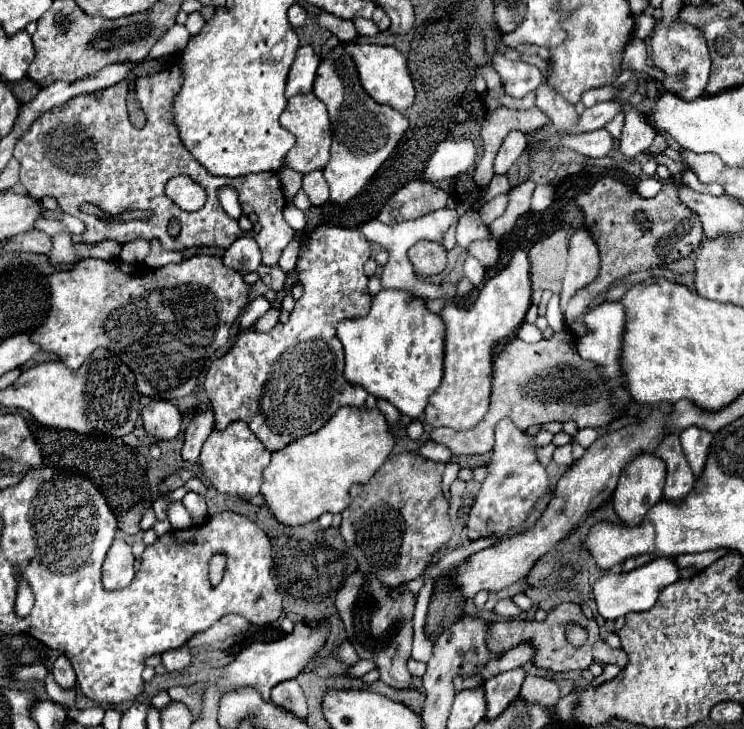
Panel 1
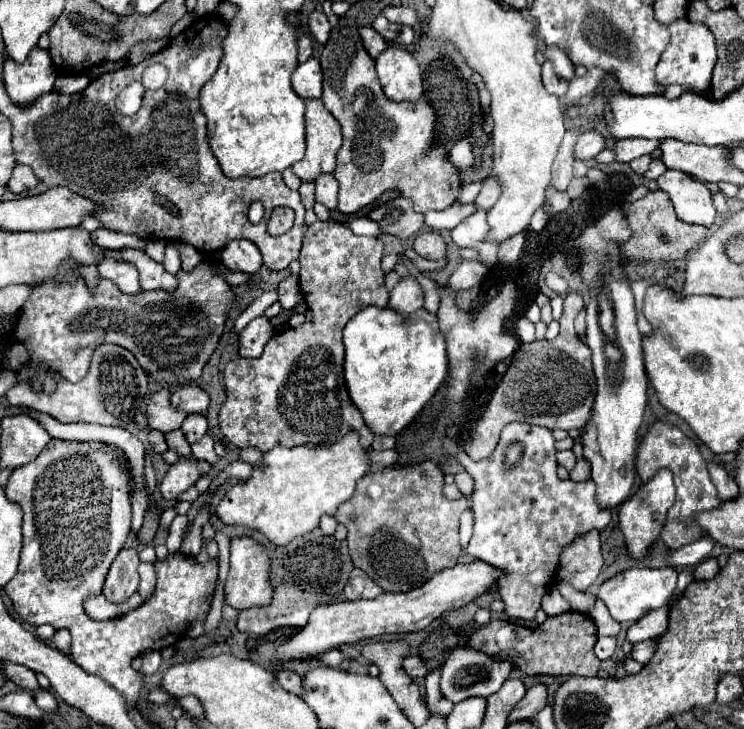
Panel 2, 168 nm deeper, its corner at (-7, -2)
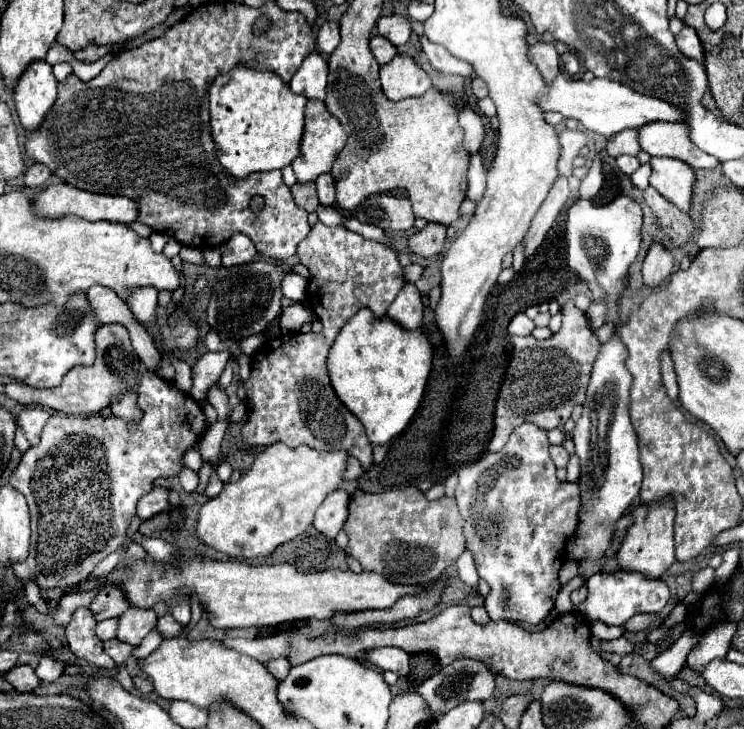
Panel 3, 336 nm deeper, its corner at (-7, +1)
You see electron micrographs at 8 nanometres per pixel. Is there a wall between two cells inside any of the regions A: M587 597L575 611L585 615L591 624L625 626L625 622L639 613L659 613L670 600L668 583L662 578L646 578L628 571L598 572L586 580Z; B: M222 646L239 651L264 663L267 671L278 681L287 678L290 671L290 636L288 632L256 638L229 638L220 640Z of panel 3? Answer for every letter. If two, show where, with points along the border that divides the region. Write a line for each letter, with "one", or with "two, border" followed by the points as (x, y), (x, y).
A: one
B: two, border (287, 658), (270, 658), (266, 664)

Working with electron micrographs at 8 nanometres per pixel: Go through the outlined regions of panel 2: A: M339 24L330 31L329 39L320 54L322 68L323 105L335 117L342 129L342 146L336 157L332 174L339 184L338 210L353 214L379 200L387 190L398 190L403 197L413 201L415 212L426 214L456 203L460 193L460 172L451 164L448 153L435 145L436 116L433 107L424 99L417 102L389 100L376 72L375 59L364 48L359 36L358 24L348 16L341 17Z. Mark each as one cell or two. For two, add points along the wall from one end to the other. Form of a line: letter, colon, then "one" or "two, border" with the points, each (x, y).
A: one

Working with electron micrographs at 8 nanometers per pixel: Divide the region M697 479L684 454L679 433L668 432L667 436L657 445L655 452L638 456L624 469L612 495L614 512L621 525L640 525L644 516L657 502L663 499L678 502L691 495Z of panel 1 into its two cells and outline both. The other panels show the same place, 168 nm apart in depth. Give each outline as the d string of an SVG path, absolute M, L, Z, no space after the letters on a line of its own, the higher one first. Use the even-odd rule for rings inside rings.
M668 432L657 445L653 455L662 459L667 468L663 499L678 502L691 495L698 478L692 473L690 463L686 459L679 433Z
M653 453L638 456L635 461L622 472L618 485L613 492L613 509L618 516L621 525L636 526L640 525L644 516L657 502L663 500L663 488L665 488L665 477L667 468L662 459L657 458Z

